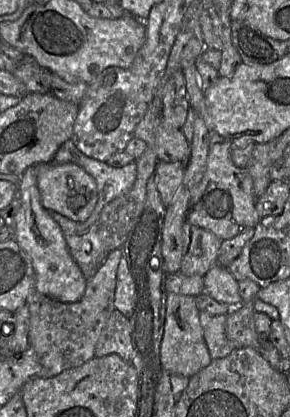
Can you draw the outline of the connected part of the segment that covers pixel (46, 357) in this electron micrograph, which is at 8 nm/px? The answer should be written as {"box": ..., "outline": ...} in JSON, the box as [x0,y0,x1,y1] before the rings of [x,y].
{"box":[29,251,122,377],"outline":[[[122,251],[110,252],[96,274],[89,280],[81,300],[74,303],[60,302],[36,293],[31,297],[29,308],[29,347],[35,352],[43,377],[79,367],[95,357],[95,347],[110,315],[116,309],[114,300],[117,271]]]}

